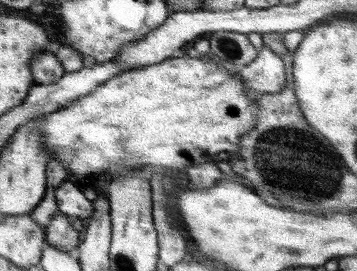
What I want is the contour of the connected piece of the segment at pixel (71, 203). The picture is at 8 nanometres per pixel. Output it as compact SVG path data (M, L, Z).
M69 179L58 187L56 198L58 198L59 208L61 213L70 216L77 222L85 220L91 223L91 217L96 211L96 204L86 198L84 190L78 188L78 184L80 184L78 181Z

